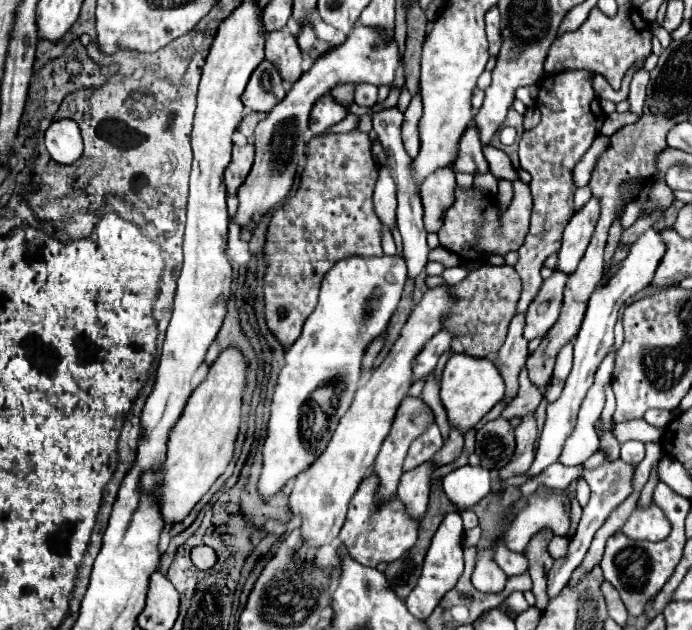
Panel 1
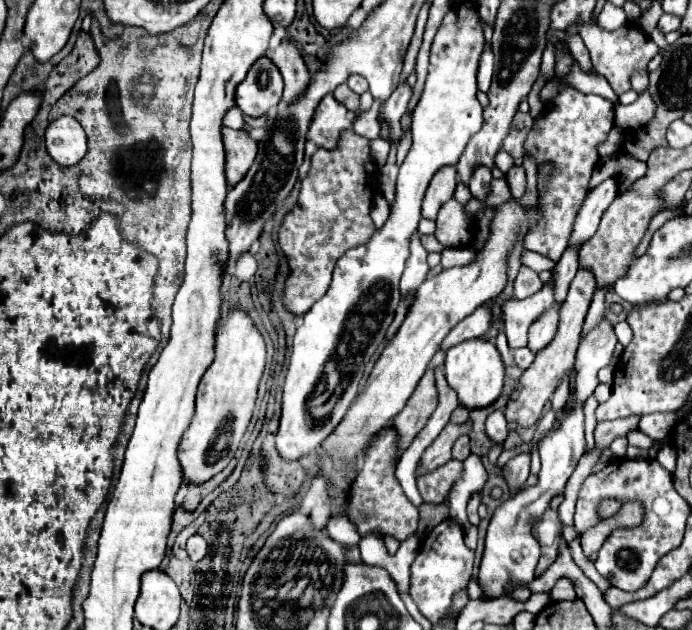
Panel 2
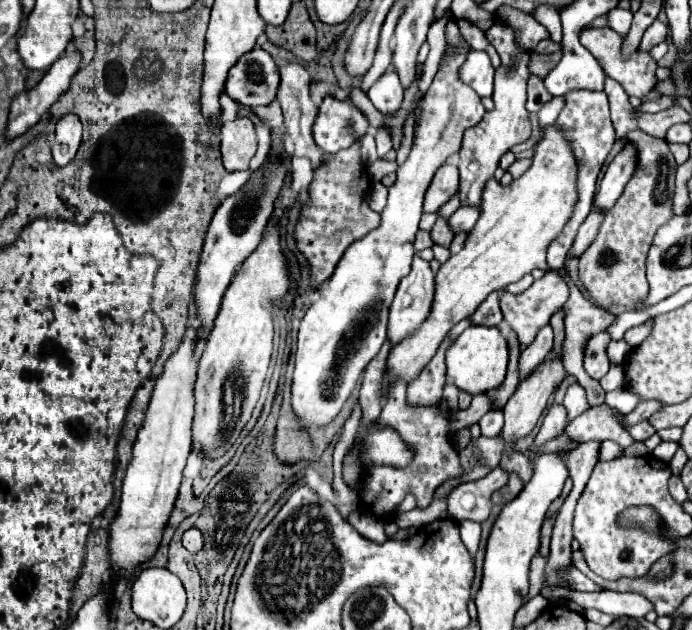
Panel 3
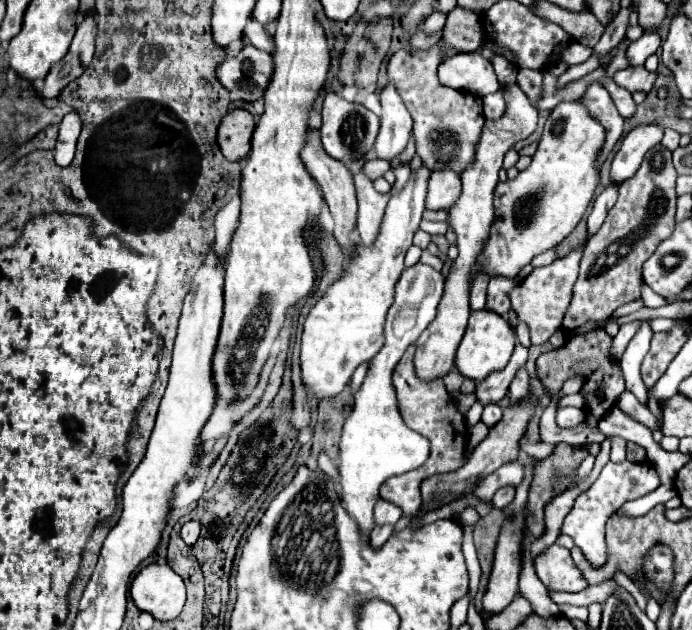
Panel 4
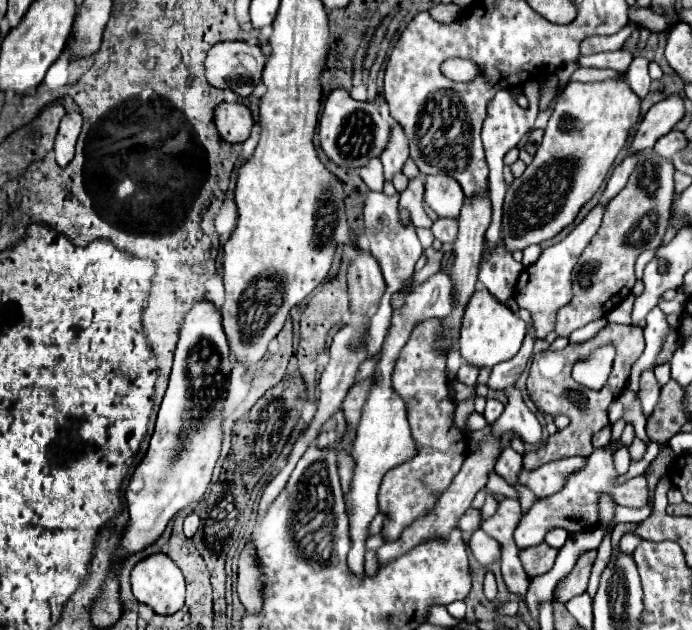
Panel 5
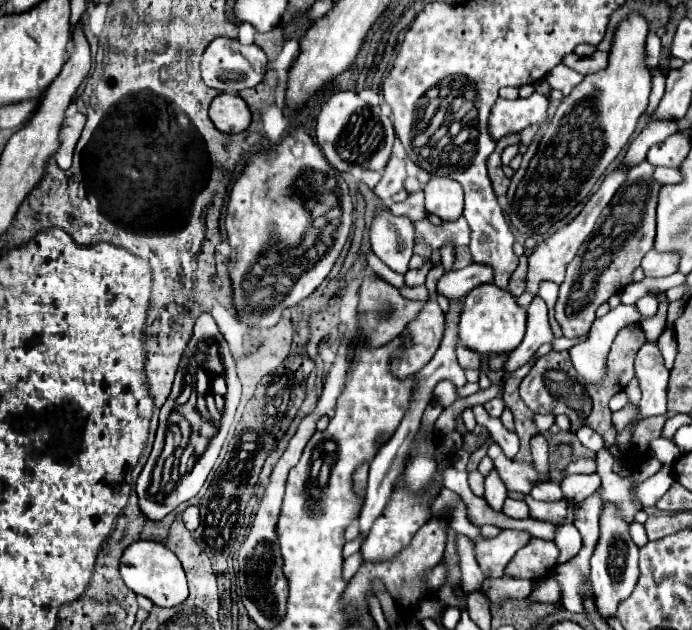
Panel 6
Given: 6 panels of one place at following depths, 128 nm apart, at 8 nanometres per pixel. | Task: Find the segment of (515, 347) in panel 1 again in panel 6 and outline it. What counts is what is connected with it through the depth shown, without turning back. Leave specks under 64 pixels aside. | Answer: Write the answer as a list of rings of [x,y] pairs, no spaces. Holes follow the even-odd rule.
[[[616,168],[612,174],[606,176],[606,180],[602,182],[600,190],[586,202],[586,206],[582,208],[580,216],[576,216],[570,224],[566,224],[564,228],[556,230],[552,236],[548,236],[544,242],[540,242],[534,252],[528,256],[528,274],[526,274],[526,292],[532,294],[532,296],[538,296],[538,288],[540,288],[540,282],[544,280],[550,280],[550,282],[556,282],[556,284],[562,284],[564,282],[564,272],[566,272],[566,266],[572,262],[572,258],[576,256],[578,248],[582,246],[582,242],[590,236],[590,232],[594,230],[594,224],[600,216],[600,212],[608,206],[608,202],[612,200],[612,196],[616,194],[616,190],[620,188],[620,184],[626,180],[626,170],[622,168]]]

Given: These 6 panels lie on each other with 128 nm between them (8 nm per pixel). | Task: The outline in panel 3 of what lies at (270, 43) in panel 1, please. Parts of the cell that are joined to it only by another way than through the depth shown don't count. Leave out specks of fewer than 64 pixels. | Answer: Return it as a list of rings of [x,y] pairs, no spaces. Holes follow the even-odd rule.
[[[294,60],[280,68],[280,76],[282,76],[282,82],[280,82],[280,90],[278,90],[278,98],[276,100],[280,102],[280,106],[284,110],[284,130],[294,138],[296,156],[308,156],[312,160],[312,166],[316,168],[322,162],[322,154],[324,152],[320,152],[320,148],[312,140],[312,124],[316,120],[318,106],[308,96],[310,76],[308,76],[306,68],[302,64],[294,62]]]

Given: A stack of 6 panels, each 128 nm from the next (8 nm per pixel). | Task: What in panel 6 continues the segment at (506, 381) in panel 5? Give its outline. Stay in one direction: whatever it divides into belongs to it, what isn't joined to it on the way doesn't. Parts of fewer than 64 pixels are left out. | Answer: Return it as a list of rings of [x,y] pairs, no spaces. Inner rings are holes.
[[[536,298],[528,306],[528,328],[526,328],[526,336],[524,336],[522,344],[516,348],[516,352],[512,352],[504,360],[504,372],[512,374],[520,366],[524,366],[536,354],[536,350],[544,342],[552,342],[552,340],[554,340],[554,336],[552,336],[550,324],[548,324],[548,308],[544,306],[542,298]]]

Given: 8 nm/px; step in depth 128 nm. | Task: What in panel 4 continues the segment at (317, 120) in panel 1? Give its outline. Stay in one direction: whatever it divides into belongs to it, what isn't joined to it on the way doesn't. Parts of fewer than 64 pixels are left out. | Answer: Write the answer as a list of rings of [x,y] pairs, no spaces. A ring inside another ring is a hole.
[[[330,92],[324,96],[324,106],[322,106],[322,126],[320,126],[320,134],[322,134],[322,146],[324,150],[348,164],[356,158],[360,158],[362,154],[370,152],[374,148],[374,140],[378,136],[378,130],[380,130],[380,120],[376,114],[372,114],[370,110],[366,110],[364,106],[360,104],[352,104],[352,102],[346,102],[344,98],[340,98],[338,94]]]

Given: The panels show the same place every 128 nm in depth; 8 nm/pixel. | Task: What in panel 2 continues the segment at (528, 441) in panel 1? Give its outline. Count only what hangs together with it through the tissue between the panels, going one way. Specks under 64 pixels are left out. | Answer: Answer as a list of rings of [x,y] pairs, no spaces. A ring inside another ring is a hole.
[[[524,452],[524,454],[510,458],[506,462],[506,466],[502,468],[502,474],[508,482],[510,492],[518,492],[526,484],[526,478],[530,474],[530,452]]]

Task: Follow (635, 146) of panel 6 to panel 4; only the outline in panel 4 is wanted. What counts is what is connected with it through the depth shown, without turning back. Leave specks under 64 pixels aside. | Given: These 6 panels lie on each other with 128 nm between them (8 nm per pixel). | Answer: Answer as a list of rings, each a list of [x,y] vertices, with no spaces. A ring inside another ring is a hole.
[[[610,186],[596,198],[596,202],[592,206],[592,212],[590,212],[588,220],[586,220],[586,232],[588,232],[588,236],[594,236],[600,230],[600,226],[604,224],[610,208],[614,206],[616,198],[618,198],[618,188],[610,188]]]

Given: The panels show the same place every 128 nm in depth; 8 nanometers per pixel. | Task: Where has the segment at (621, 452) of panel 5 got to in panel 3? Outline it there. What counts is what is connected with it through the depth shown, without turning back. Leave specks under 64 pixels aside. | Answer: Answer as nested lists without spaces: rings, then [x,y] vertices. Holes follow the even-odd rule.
[[[608,404],[590,408],[570,422],[570,426],[566,428],[566,436],[572,436],[572,440],[580,440],[580,442],[614,440],[622,448],[628,448],[636,440],[628,432],[624,432],[624,428],[620,430],[620,426],[616,424],[618,422],[616,414],[618,410],[610,408]]]

